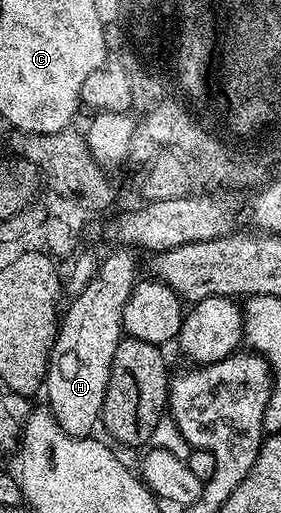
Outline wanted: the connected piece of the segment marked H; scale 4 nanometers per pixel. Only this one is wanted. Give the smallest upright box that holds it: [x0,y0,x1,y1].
[45,248,137,437]

